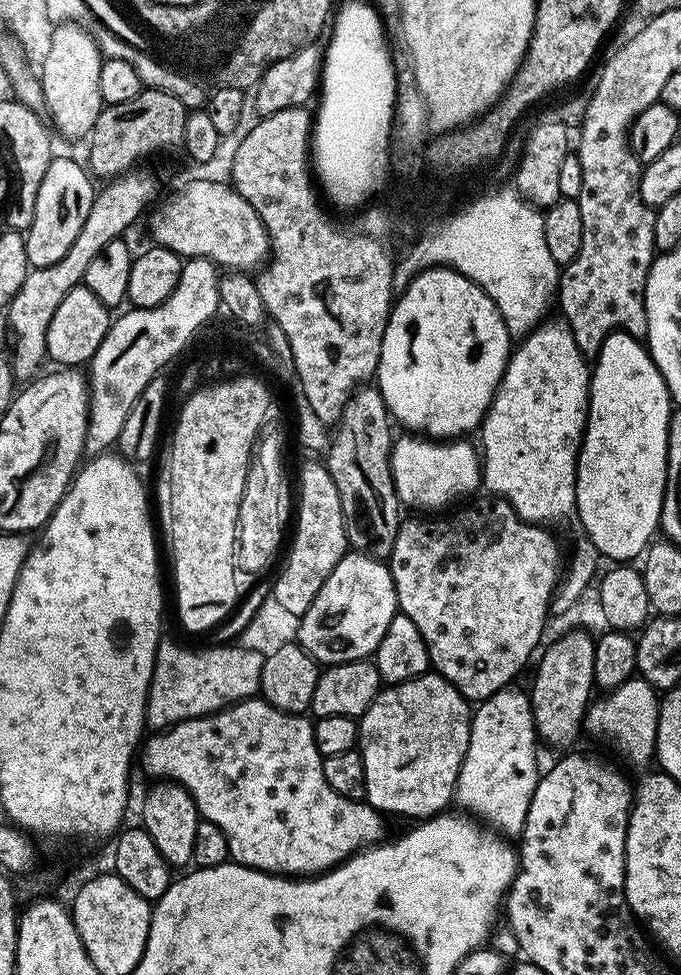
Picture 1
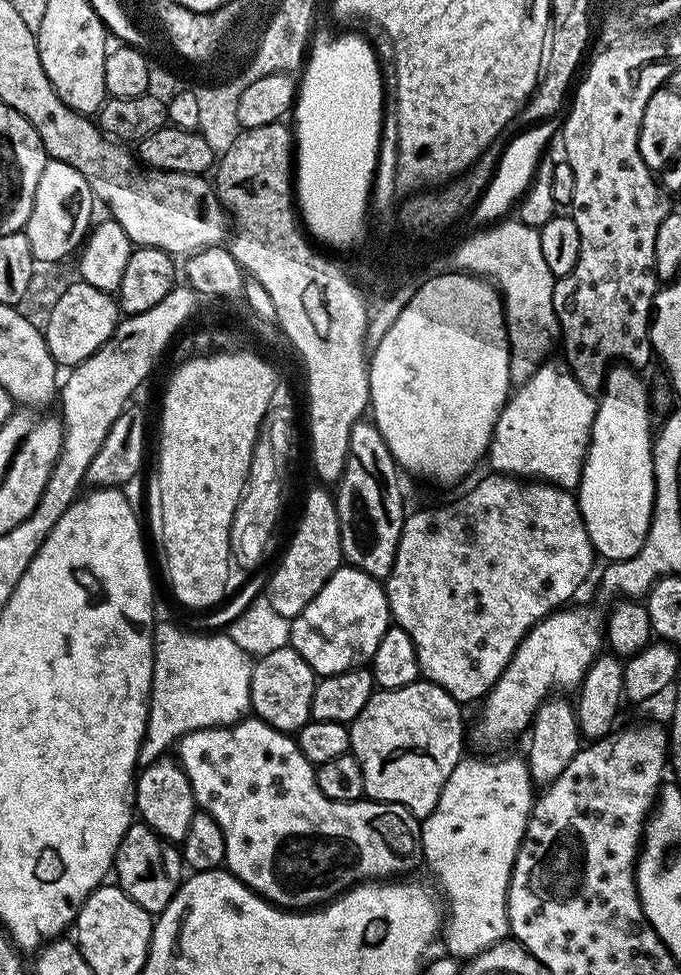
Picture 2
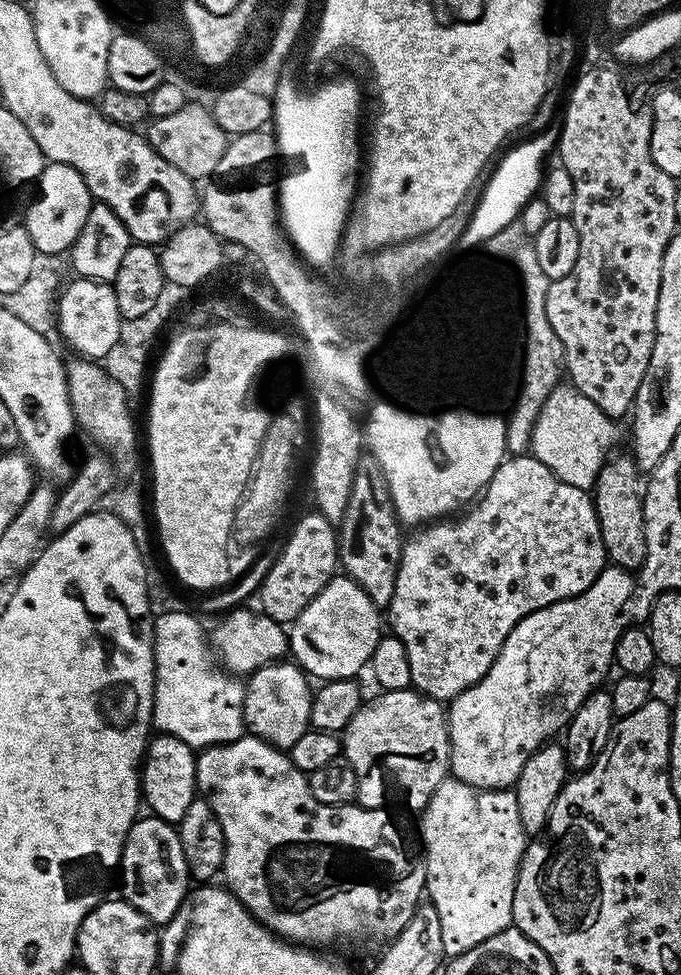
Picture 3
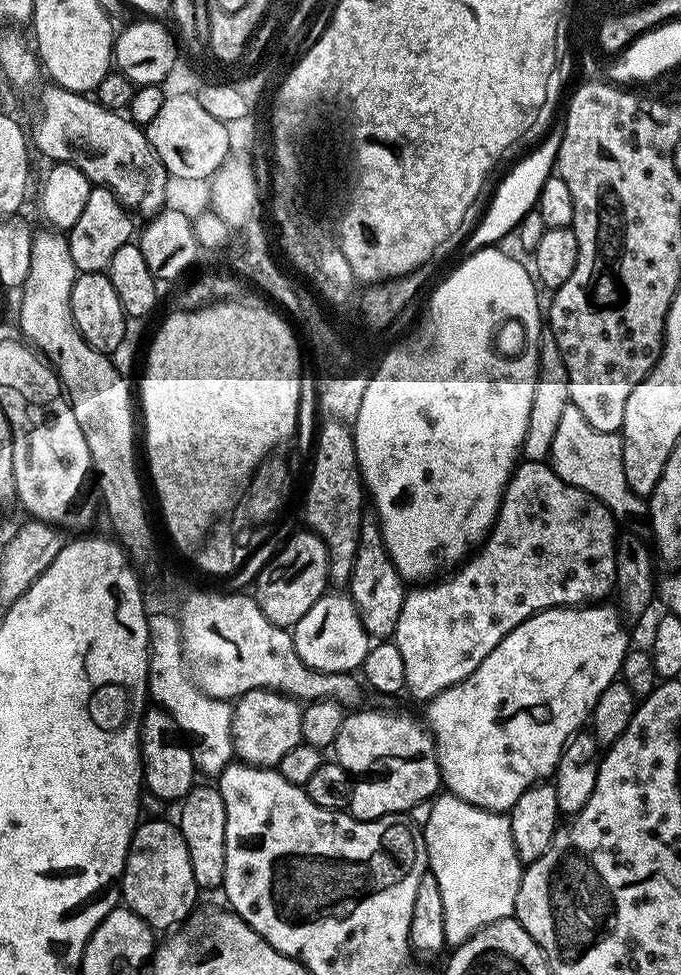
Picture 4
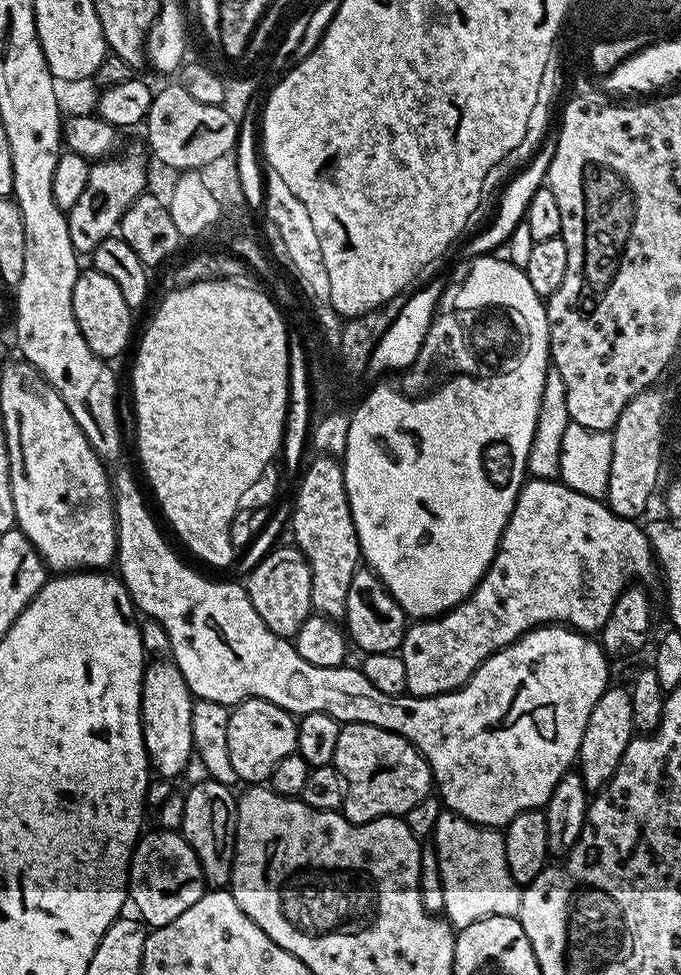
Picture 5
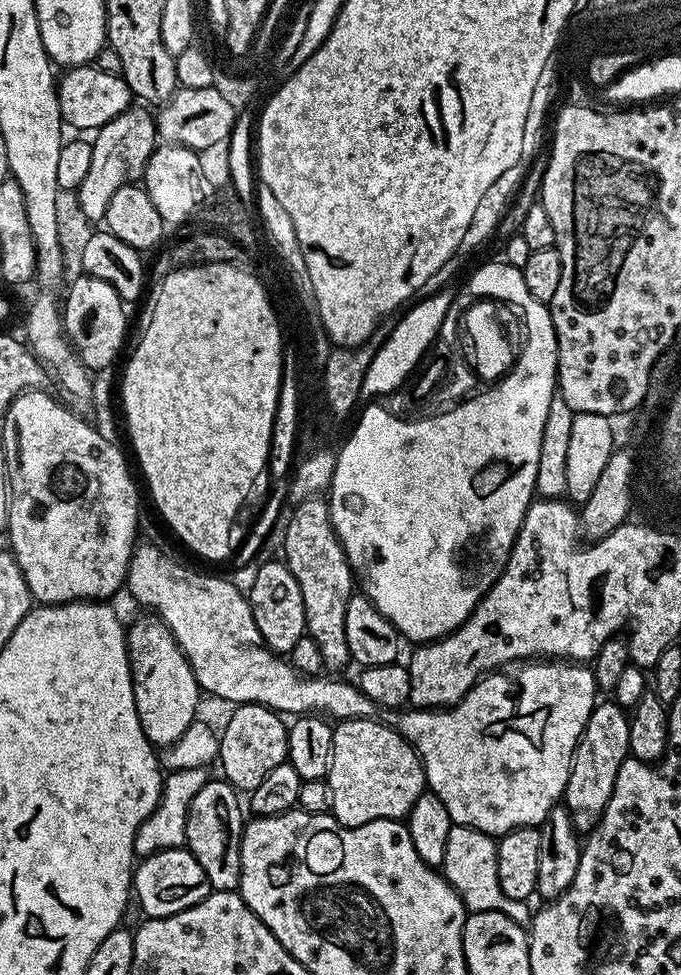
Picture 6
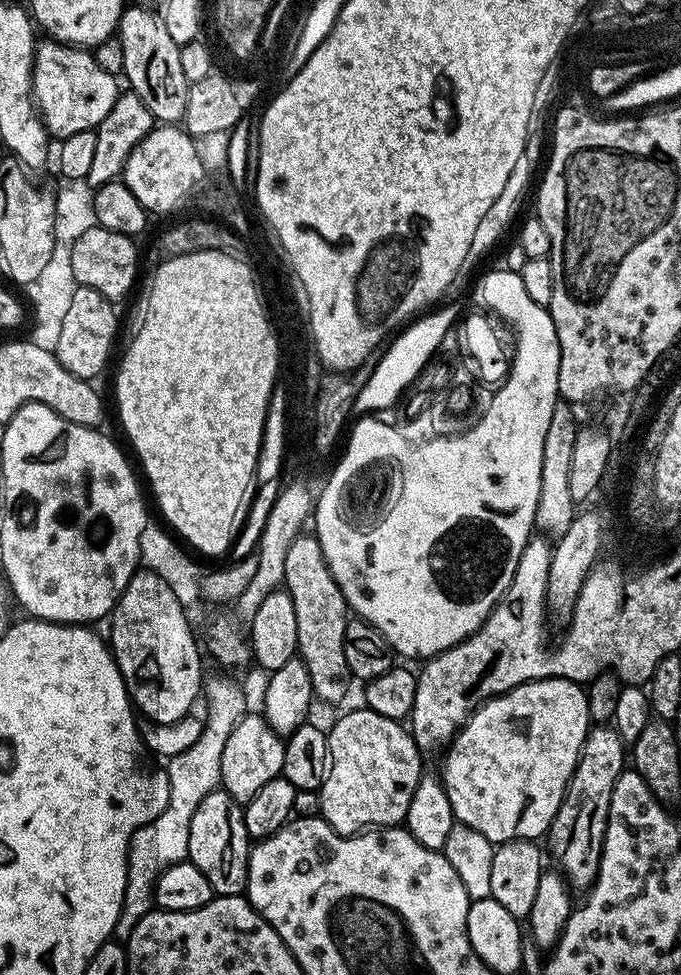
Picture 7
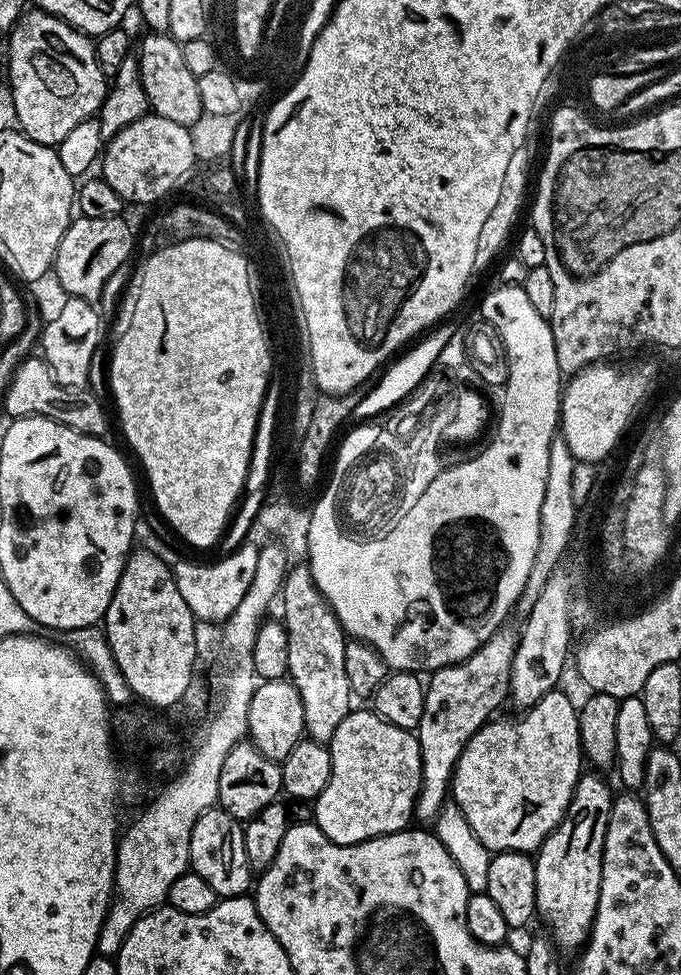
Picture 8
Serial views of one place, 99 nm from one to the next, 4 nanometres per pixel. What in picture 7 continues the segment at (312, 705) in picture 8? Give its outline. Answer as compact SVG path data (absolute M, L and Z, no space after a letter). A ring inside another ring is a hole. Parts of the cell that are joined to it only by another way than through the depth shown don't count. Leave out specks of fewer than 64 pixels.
M301 534L294 538L286 555L283 591L290 594L294 602L295 625L298 626L297 653L310 670L312 691L317 701L325 700L336 704L348 692L348 680L353 679L346 666L346 626L350 619L350 609L338 582L326 566L322 546L314 534Z

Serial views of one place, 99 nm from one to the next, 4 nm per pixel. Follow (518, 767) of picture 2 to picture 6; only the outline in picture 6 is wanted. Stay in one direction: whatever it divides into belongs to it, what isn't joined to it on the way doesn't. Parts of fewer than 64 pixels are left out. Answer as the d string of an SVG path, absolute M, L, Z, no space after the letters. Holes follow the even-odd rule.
M453 824L450 838L446 838L446 858L442 865L442 875L455 892L460 895L468 912L501 912L521 926L531 925L533 913L523 900L511 900L502 894L498 886L497 841L476 828L464 824Z

